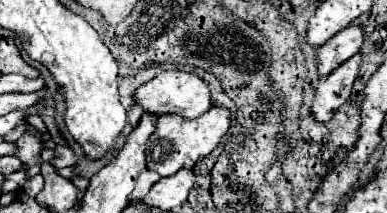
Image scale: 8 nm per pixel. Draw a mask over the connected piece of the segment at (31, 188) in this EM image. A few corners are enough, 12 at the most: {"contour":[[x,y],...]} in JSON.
{"contour":[[43,175],[31,177],[23,185],[29,197],[35,197],[43,189]]}

